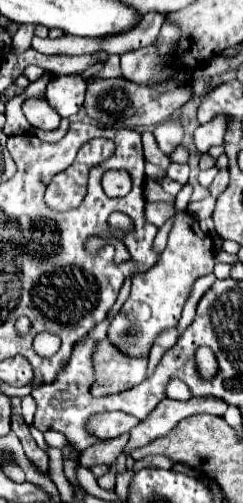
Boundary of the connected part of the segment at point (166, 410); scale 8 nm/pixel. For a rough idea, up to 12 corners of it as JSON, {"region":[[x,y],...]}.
{"region":[[163,399],[147,419],[129,431],[125,455],[167,435],[193,413],[223,417],[217,399]]}

